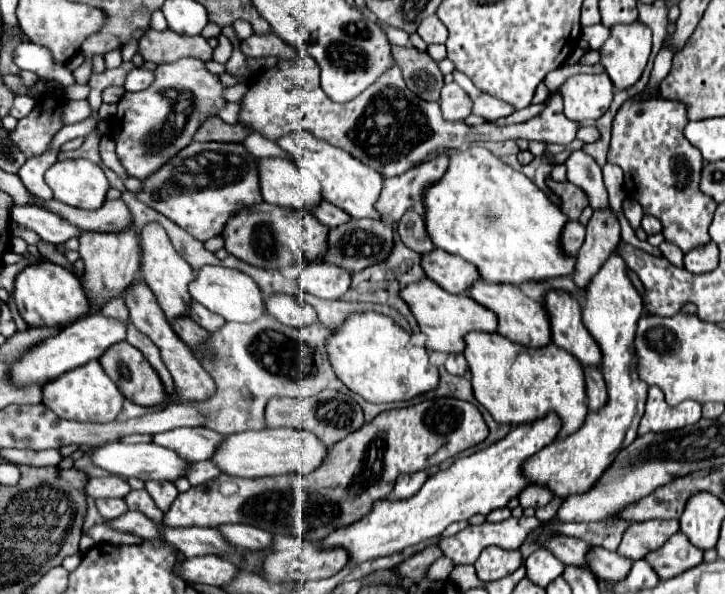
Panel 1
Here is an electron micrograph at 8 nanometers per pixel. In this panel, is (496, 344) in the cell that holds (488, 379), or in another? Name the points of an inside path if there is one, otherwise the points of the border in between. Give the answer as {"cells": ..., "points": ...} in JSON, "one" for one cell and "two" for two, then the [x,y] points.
{"cells":"one","points":[[497,364]]}

